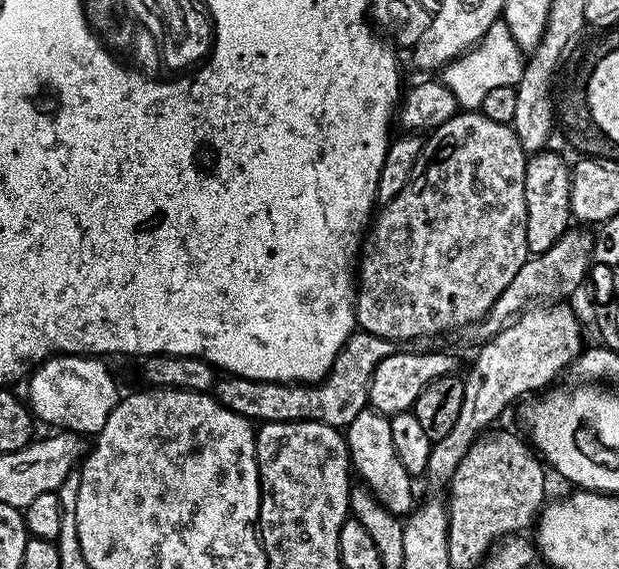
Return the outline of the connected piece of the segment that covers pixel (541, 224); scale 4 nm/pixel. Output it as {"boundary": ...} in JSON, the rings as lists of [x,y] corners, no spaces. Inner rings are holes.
{"boundary":[[[553,149],[531,154],[526,160],[524,173],[524,201],[526,202],[526,240],[530,255],[539,255],[556,241],[571,226],[570,213],[570,172],[571,164],[566,164],[562,155],[557,155]]]}

